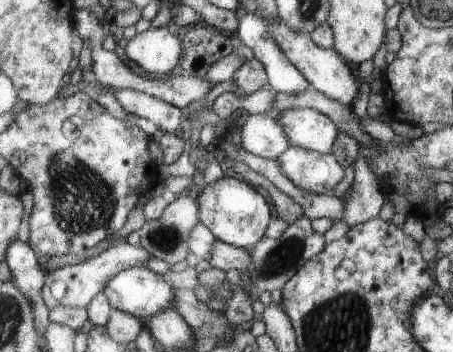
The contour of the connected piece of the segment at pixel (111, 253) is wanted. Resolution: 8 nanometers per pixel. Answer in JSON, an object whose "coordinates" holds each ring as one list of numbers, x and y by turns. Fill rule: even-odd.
{"coordinates":[[122,240,83,263,74,266,65,266,48,274,43,288,44,300,50,309,58,305,87,308,91,300,97,294,103,292,104,285,110,277,113,277,124,269,134,267,149,268,149,262,152,258,153,254,142,244,136,246]]}

